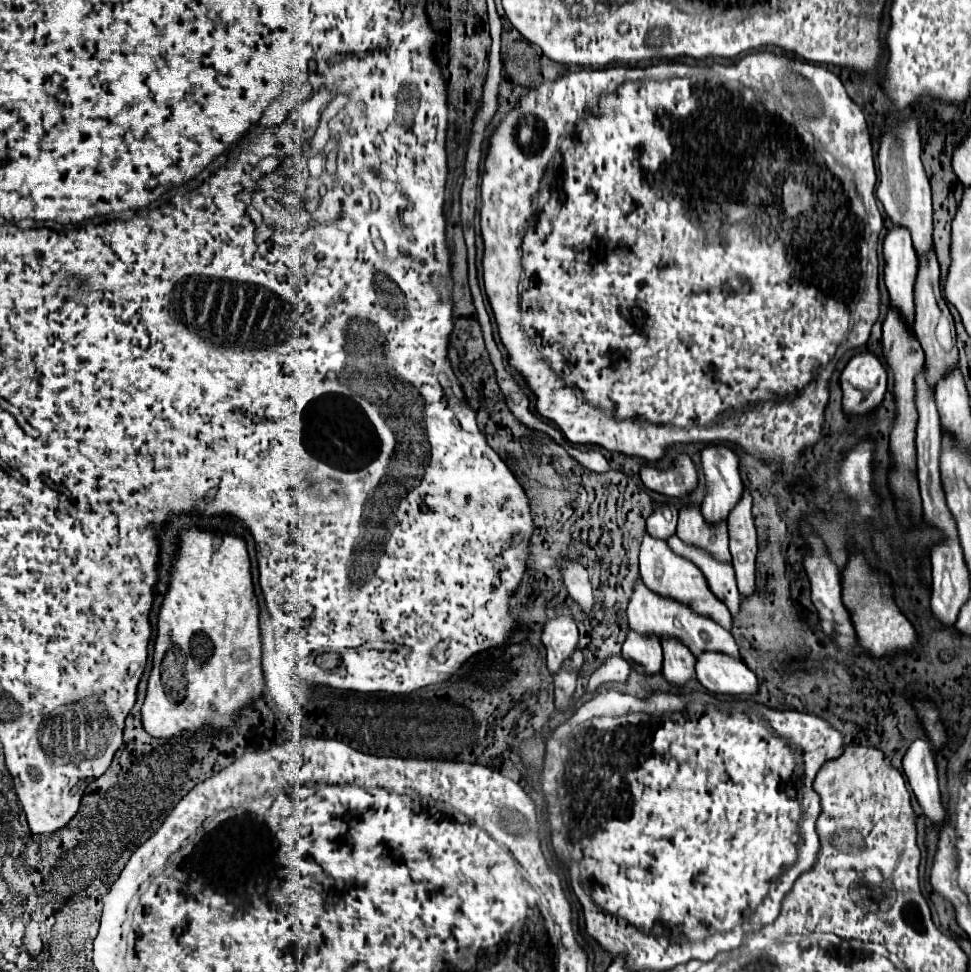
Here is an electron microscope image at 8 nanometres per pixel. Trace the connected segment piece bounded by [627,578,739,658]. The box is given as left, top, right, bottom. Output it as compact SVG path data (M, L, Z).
M637 578L633 594L631 594L629 604L627 604L627 620L629 620L629 626L635 632L641 632L641 634L655 634L657 638L663 638L663 636L683 638L683 644L687 644L687 648L693 654L697 654L699 650L723 650L727 654L737 654L737 658L739 658L737 644L735 644L733 636L727 634L727 630L723 626L719 626L709 616L703 616L703 614L695 612L685 602L679 602L675 598L661 596L661 594L653 592L651 588L647 588L643 584L641 578Z

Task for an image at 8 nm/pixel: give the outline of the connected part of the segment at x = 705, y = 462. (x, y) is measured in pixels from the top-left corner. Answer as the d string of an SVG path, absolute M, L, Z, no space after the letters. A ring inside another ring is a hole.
M709 444L701 450L701 468L705 476L705 498L701 512L709 522L725 520L741 498L739 460L725 444Z

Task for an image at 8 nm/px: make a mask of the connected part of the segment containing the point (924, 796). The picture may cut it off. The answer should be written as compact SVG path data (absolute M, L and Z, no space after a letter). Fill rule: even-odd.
M915 738L905 756L903 756L903 772L923 806L927 818L941 826L945 822L945 810L941 804L941 794L939 794L939 784L937 784L937 770L935 770L935 760L933 752L927 740Z

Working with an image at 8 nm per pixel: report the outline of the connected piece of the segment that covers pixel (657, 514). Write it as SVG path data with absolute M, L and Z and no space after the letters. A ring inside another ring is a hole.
M657 504L655 510L651 512L651 516L647 518L647 532L655 534L655 538L667 540L675 532L675 526L677 526L677 512L673 514L671 520L667 520L661 512L661 504Z

